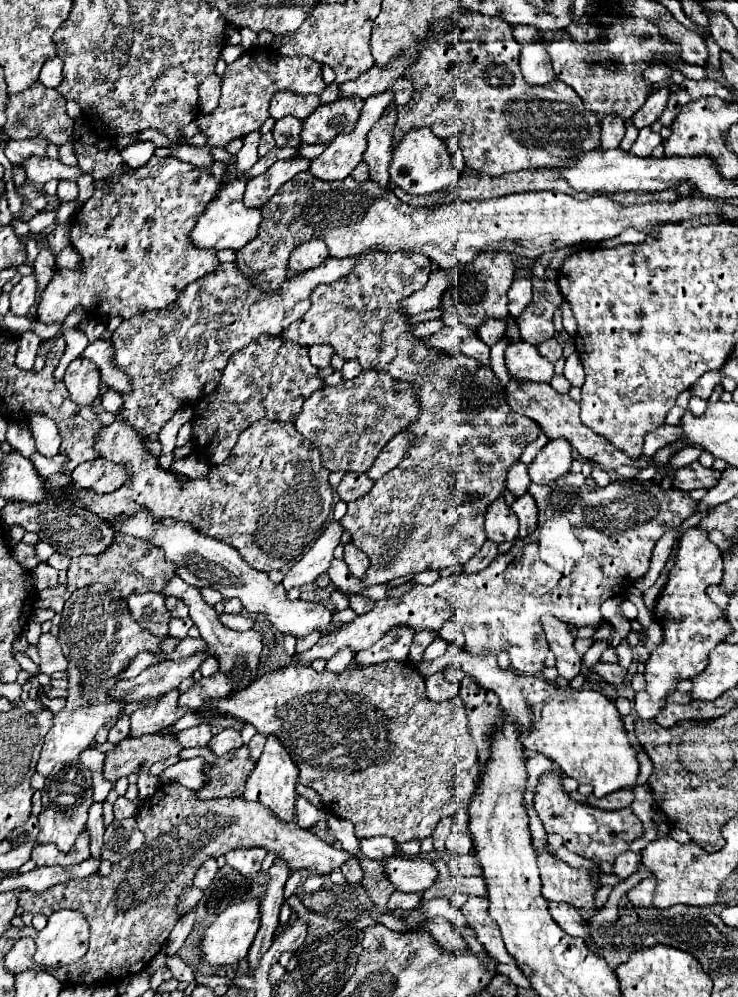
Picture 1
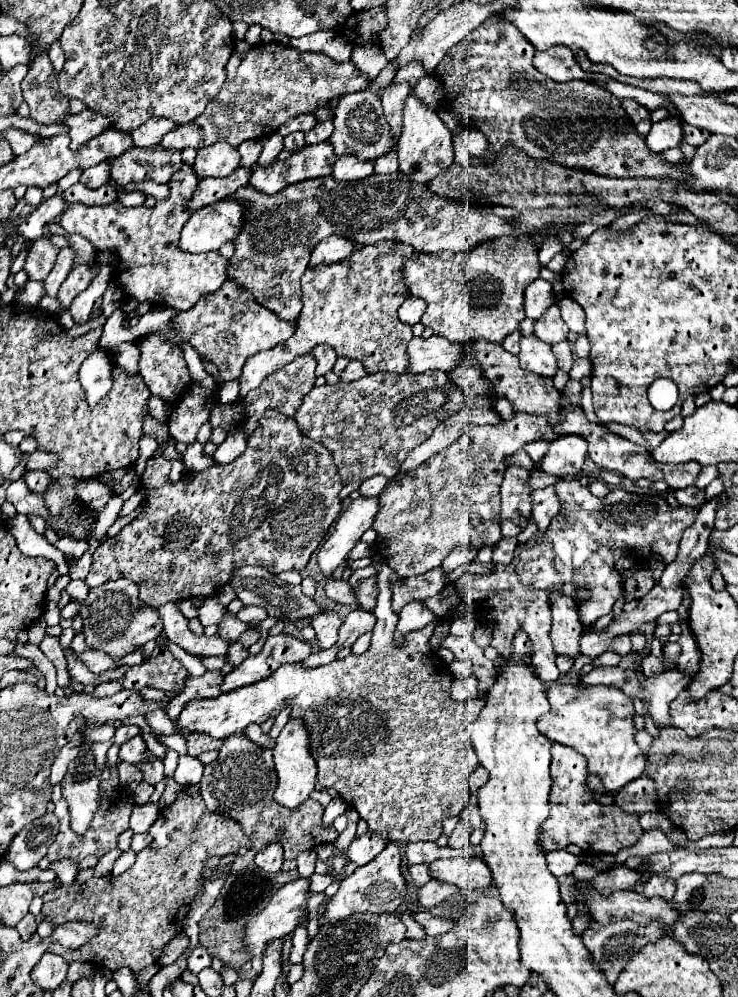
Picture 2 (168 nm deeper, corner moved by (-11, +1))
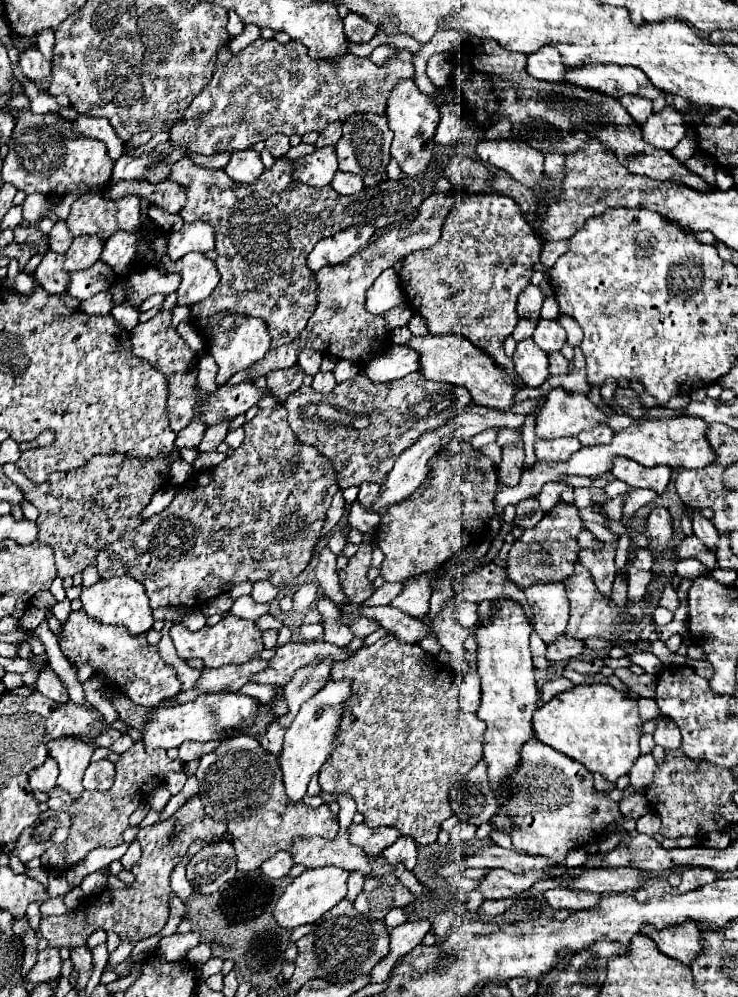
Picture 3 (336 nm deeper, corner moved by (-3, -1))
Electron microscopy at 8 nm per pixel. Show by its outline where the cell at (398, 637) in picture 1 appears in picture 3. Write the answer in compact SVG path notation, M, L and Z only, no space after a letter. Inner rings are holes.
M417 575L413 579L405 579L405 589L391 601L391 605L415 619L423 619L429 611L429 597L429 579L425 575Z

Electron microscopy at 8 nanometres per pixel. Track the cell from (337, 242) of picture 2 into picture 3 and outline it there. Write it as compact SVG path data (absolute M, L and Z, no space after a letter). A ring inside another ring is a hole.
M361 225L361 227L343 229L331 237L317 241L317 245L313 247L313 251L307 257L307 267L311 271L317 271L327 265L345 263L353 253L357 253L359 249L363 249L369 243L373 233L375 231L369 225Z

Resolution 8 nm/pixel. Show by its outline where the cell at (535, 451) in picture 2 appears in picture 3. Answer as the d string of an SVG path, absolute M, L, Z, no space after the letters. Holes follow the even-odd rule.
M505 428L500 431L496 442L499 446L503 447L506 444L513 443L520 437L521 434L516 429Z

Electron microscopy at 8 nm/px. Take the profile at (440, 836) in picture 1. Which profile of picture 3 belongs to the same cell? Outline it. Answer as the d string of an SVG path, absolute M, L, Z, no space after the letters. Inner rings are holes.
M459 821L459 825L451 831L451 843L457 843L457 841L469 841L469 839L473 839L475 829L477 829L477 827L473 827L473 825L469 825L469 823Z

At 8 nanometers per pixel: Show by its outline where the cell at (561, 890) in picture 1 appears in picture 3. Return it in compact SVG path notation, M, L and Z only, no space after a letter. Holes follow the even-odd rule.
M685 921L681 925L671 925L665 929L655 929L653 925L645 925L641 929L641 935L651 937L661 953L679 959L685 965L689 965L701 951L699 927L693 921Z

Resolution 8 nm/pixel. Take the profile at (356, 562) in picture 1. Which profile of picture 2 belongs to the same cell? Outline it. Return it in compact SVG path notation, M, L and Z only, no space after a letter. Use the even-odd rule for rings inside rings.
M381 559L373 561L373 565L377 565L379 573L377 573L377 585L379 585L379 597L377 597L377 607L373 609L373 615L377 617L377 623L375 623L375 629L373 629L373 639L371 639L371 647L361 653L361 655L349 655L345 659L337 659L329 665L321 665L317 669L305 669L301 667L301 663L293 663L293 665L285 665L285 667L279 667L269 679L263 679L263 681L257 681L253 685L247 685L247 687L241 687L241 689L235 689L235 691L227 691L227 693L221 693L219 697L215 699L193 699L189 701L189 705L183 707L181 715L179 715L179 721L175 723L177 729L181 733L205 733L205 735L211 735L213 739L225 739L233 733L241 733L245 731L247 725L251 723L265 723L269 717L273 715L279 715L279 711L285 707L285 703L289 703L293 707L293 713L291 717L293 719L303 719L309 733L311 733L311 753L313 753L313 759L317 761L317 767L319 767L319 773L317 773L317 781L325 787L333 787L341 799L359 811L359 815L369 823L369 829L371 831L377 831L377 833L389 833L391 835L391 841L393 843L415 843L415 841L437 841L437 837L443 833L441 829L441 823L447 819L447 817L453 817L453 815L459 815L463 811L463 807L467 805L469 801L469 775L479 767L479 759L477 759L477 753L475 753L475 747L473 747L473 741L471 741L471 735L469 735L469 727L477 721L481 709L483 709L483 701L467 701L467 703L459 703L455 699L451 699L449 695L449 687L453 683L453 675L449 671L443 671L443 669L449 669L449 665L431 649L429 645L429 639L433 635L433 629L437 627L437 619L433 619L429 625L425 625L421 631L411 631L409 635L405 635L405 643L393 643L393 631L397 627L397 613L393 613L391 609L391 583L389 583L389 575L393 573L389 569L389 565Z

